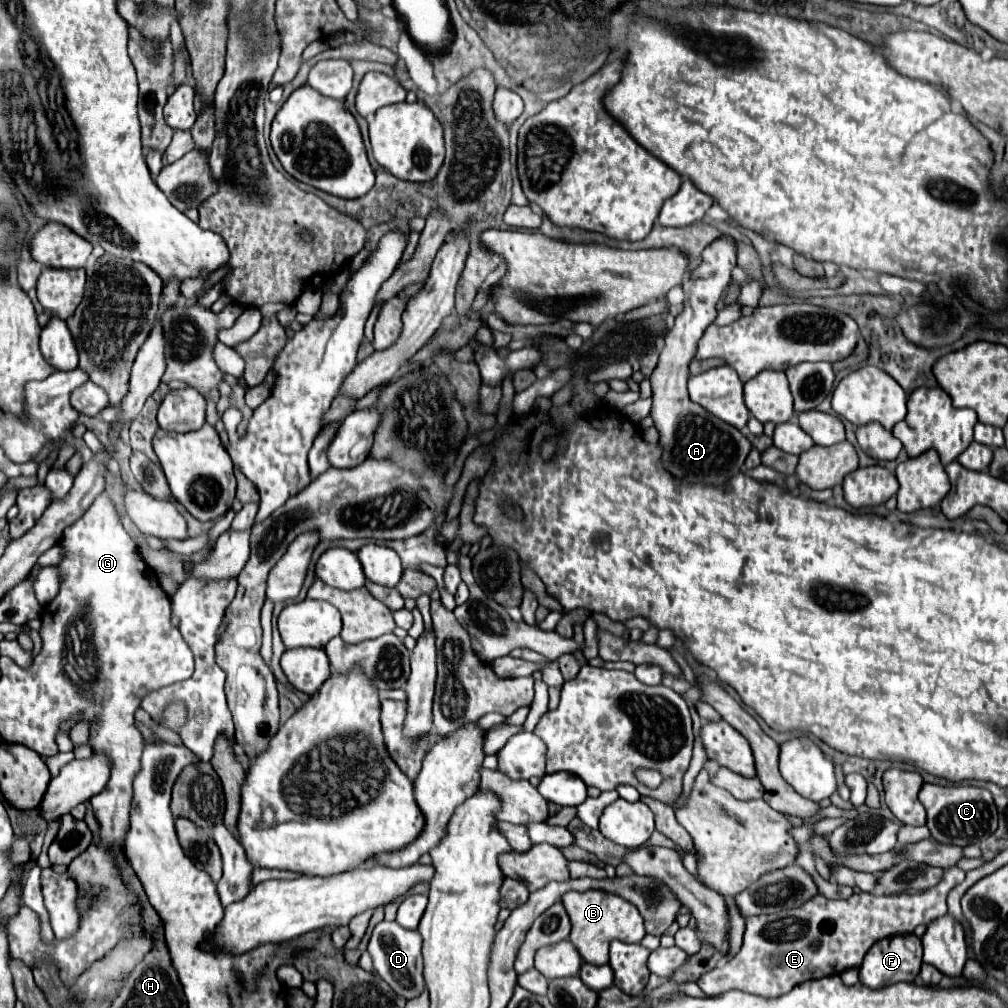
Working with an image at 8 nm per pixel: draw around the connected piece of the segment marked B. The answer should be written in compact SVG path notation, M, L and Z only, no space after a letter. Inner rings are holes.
M587 890L587 892L567 892L561 898L569 918L571 918L571 934L569 940L581 954L581 958L589 964L605 964L609 962L609 942L621 940L621 942L641 942L645 936L643 920L637 908L629 904L627 900L621 900L619 896L601 892L601 890Z

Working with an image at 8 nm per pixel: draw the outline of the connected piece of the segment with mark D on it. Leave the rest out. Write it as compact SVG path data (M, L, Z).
M379 922L371 934L367 952L373 958L377 974L399 994L409 1000L423 992L423 954L421 954L421 934L417 930L405 930L397 922Z

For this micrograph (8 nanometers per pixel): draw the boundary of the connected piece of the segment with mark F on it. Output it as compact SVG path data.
M915 934L885 938L873 944L871 950L865 954L865 960L859 968L859 980L873 990L897 982L913 982L921 970L921 964L923 964L923 948L921 948L921 940Z

